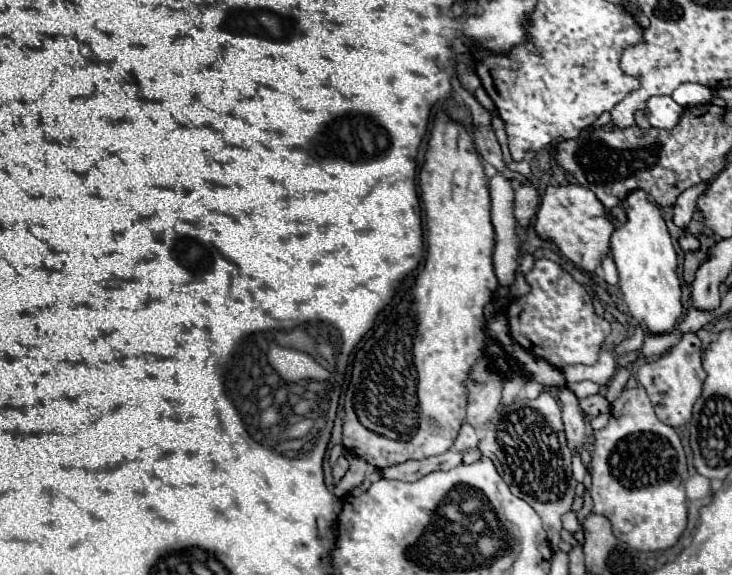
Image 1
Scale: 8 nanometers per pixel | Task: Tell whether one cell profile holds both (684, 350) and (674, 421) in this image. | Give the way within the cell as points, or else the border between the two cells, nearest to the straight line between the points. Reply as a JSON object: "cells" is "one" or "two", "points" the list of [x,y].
{"cells":"one","points":[[672,371],[675,401]]}

